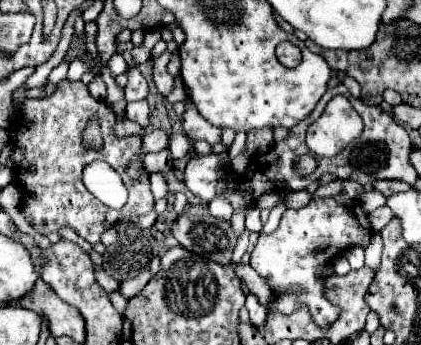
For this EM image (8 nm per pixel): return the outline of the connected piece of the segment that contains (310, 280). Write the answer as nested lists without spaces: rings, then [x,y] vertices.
[[[346,193],[312,199],[300,209],[286,209],[276,231],[268,235],[260,233],[250,257],[250,265],[260,273],[260,277],[266,279],[274,293],[268,313],[290,315],[294,309],[308,307],[314,323],[320,329],[328,329],[338,319],[340,307],[324,295],[324,283],[328,277],[318,275],[318,269],[330,273],[330,265],[338,255],[344,255],[350,247],[366,247],[370,237],[370,217],[362,211],[360,201],[348,197]]]

